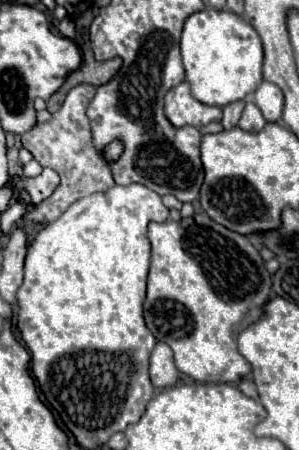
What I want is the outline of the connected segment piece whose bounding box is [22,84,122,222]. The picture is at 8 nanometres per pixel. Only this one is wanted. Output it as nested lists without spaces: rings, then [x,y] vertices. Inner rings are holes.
[[[78,84],[76,88],[72,88],[68,92],[64,104],[60,106],[58,112],[52,114],[52,118],[48,122],[36,124],[32,130],[22,134],[22,146],[32,152],[34,160],[40,166],[48,166],[48,168],[56,170],[60,174],[60,178],[62,178],[58,190],[50,198],[40,202],[34,210],[30,210],[26,214],[28,220],[52,222],[62,212],[66,212],[66,208],[72,206],[76,200],[80,200],[80,198],[84,198],[88,194],[94,194],[94,192],[106,192],[116,184],[114,178],[112,178],[108,162],[116,160],[122,154],[122,144],[120,142],[112,142],[106,148],[106,160],[102,160],[98,156],[96,148],[92,146],[92,134],[90,134],[90,124],[88,124],[88,118],[86,118],[86,106],[94,98],[94,92],[96,92],[94,86]]]

